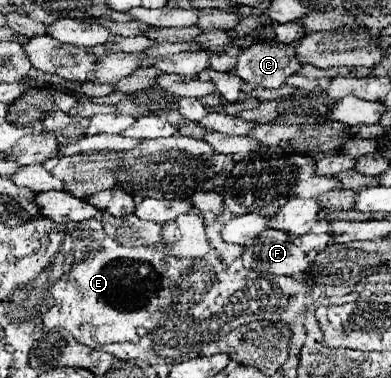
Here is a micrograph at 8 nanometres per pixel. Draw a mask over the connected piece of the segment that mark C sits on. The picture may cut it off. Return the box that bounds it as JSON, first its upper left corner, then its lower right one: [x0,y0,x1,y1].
[235,42,303,88]

